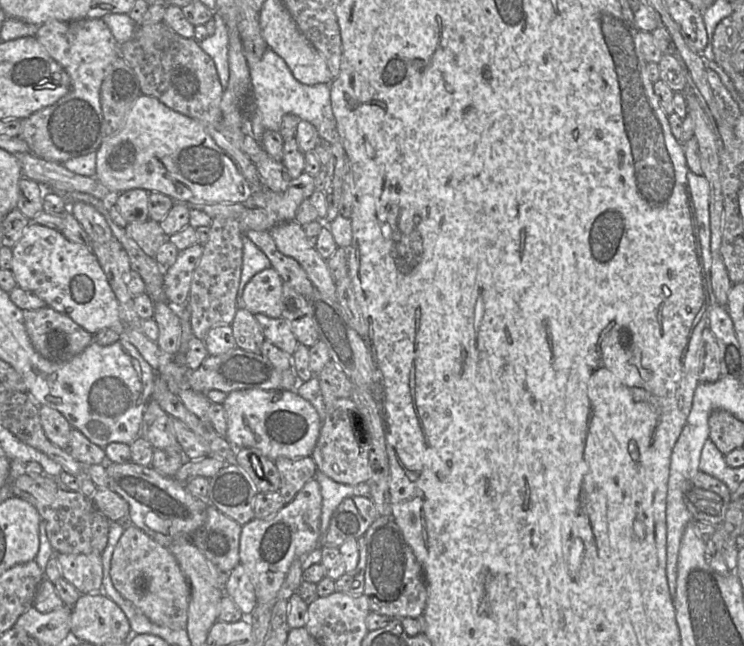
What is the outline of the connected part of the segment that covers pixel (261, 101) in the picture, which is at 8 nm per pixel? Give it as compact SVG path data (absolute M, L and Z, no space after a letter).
M271 49L262 58L249 64L250 88L255 110L246 119L246 134L260 141L267 130L278 131L286 114L310 122L322 139L331 145L340 140L330 99L330 83L305 85L295 79L285 61Z

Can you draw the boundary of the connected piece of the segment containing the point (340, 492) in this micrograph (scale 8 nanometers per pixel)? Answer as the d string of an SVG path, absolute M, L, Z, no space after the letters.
M317 471L315 479L317 480L322 496L321 513L321 545L324 546L324 536L327 533L329 522L333 512L339 504L345 499L353 496L363 496L370 498L370 486L367 483L357 485L347 485L335 482L328 476Z

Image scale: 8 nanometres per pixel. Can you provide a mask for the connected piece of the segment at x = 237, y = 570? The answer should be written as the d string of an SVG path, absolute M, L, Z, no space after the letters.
M241 563L232 570L224 592L236 603L244 616L251 615L257 606L253 584L246 568Z

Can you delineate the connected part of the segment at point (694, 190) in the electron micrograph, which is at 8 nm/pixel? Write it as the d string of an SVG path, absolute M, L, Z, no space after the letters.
M691 171L688 173L688 191L694 216L694 224L698 228L706 228L711 232L710 227L710 183L702 174L698 175Z

